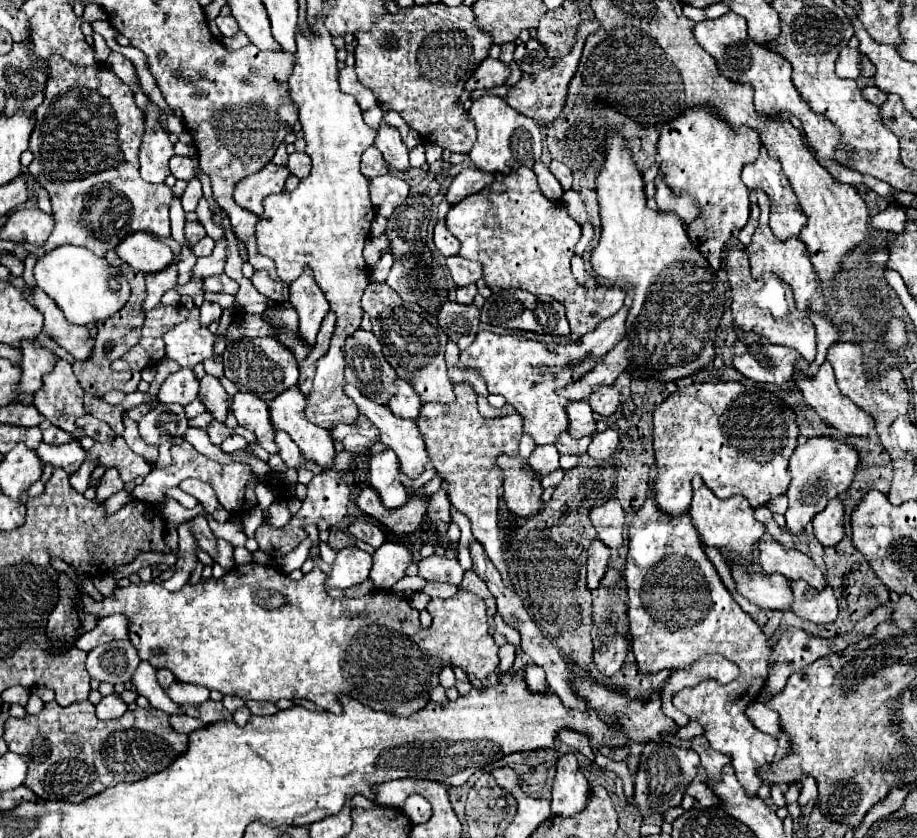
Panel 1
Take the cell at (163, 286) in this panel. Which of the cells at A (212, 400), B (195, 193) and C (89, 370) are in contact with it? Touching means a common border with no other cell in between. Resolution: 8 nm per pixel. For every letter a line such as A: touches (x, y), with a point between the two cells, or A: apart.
A: apart
B: apart
C: touches (144, 297)

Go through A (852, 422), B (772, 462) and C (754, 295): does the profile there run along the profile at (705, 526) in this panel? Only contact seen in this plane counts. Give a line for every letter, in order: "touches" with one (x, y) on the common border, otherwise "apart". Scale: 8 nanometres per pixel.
A: apart
B: touches (714, 493)
C: apart

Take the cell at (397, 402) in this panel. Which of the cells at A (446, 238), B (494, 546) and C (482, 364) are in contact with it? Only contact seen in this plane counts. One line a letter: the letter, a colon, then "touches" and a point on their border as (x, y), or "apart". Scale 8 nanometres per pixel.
A: apart
B: touches (419, 411)
C: apart

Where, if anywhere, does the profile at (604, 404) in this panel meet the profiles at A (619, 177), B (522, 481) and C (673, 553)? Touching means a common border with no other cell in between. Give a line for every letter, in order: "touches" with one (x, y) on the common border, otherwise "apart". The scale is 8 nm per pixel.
A: touches (597, 386)
B: apart
C: apart

